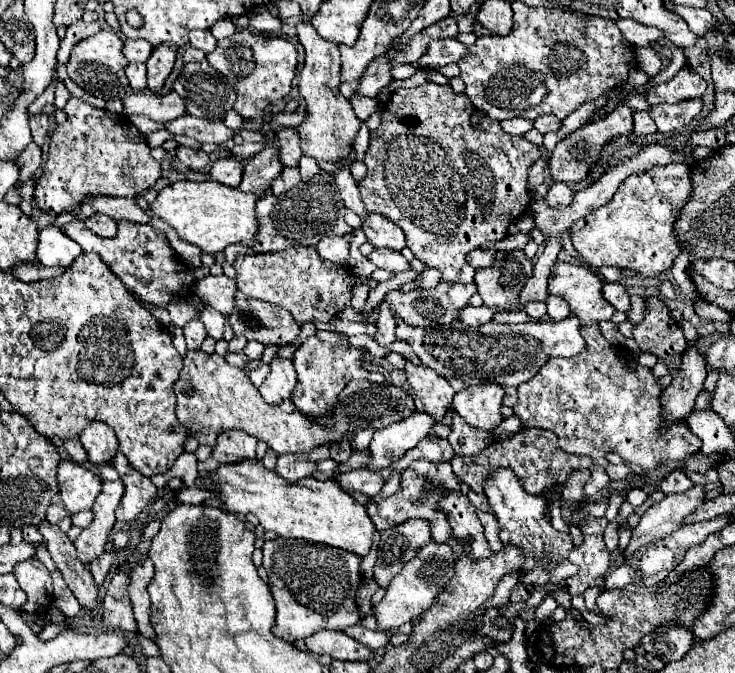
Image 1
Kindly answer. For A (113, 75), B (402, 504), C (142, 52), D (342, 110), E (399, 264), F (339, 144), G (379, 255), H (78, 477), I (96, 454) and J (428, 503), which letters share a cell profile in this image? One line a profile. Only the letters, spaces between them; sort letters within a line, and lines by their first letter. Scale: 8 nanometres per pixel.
A
B J
C
D F
E G
H
I

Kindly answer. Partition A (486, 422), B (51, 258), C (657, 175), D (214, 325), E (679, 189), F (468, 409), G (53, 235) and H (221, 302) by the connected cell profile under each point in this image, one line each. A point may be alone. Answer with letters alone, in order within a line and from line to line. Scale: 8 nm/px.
A F
B G
C E
D
H

